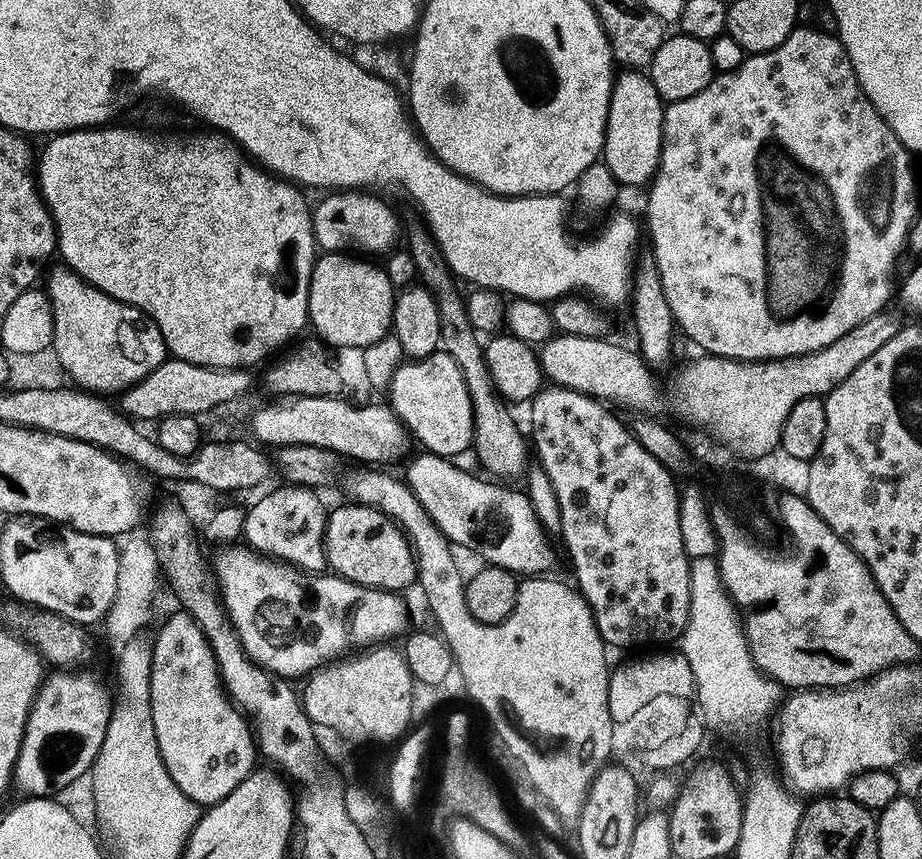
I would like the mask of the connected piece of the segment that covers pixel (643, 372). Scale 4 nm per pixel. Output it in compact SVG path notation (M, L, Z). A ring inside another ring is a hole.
M553 335L551 340L539 345L538 355L545 377L553 385L569 388L587 396L595 396L604 402L614 400L626 408L637 408L640 414L648 414L660 400L653 369L639 351L623 348L612 340L600 336Z

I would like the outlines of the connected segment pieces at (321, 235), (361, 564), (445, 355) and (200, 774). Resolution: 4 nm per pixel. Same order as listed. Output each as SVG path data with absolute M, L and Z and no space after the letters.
M336 190L321 196L324 197L311 209L316 247L321 253L374 256L376 252L387 253L394 246L392 244L398 234L398 218L382 199L376 197L379 195L364 190Z
M347 502L328 512L324 558L333 573L367 588L399 593L417 583L416 556L403 528L370 504Z
M437 350L420 360L409 359L401 363L386 392L392 395L390 405L397 418L415 439L416 436L420 439L421 449L436 456L456 458L459 452L473 447L470 394L466 390L462 370L458 370L458 362L454 362L448 352Z
M180 610L177 613L177 616L170 617L161 626L160 632L157 631L155 633L156 644L152 647L152 721L154 722L154 734L158 738L158 750L160 751L162 762L166 766L170 778L174 778L178 790L182 790L182 794L189 796L196 804L211 806L222 798L226 798L226 794L230 794L230 790L234 790L234 786L238 786L252 773L255 765L252 763L258 760L257 742L254 739L253 729L250 727L246 716L232 703L223 684L221 684L220 672L216 666L215 656L206 638L203 636L202 630L187 612Z

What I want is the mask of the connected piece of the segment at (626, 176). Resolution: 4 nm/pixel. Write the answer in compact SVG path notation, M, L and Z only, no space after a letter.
M626 68L615 75L608 99L601 159L619 185L645 187L655 177L661 158L664 109L664 101L645 71Z

